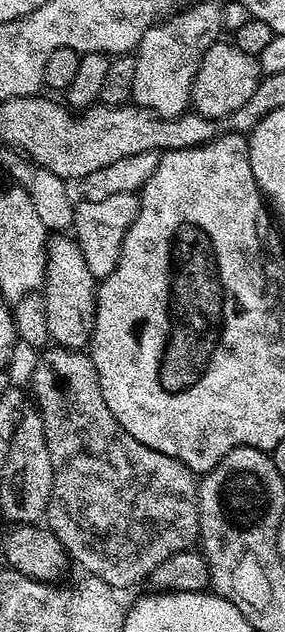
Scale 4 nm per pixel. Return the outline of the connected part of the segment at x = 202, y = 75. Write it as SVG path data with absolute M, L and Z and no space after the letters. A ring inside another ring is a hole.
M218 40L212 47L208 47L208 51L204 51L204 59L198 61L198 70L190 88L190 104L193 112L215 119L224 119L232 115L232 111L248 103L252 91L256 91L258 82L263 76L257 57L240 51L229 40Z

